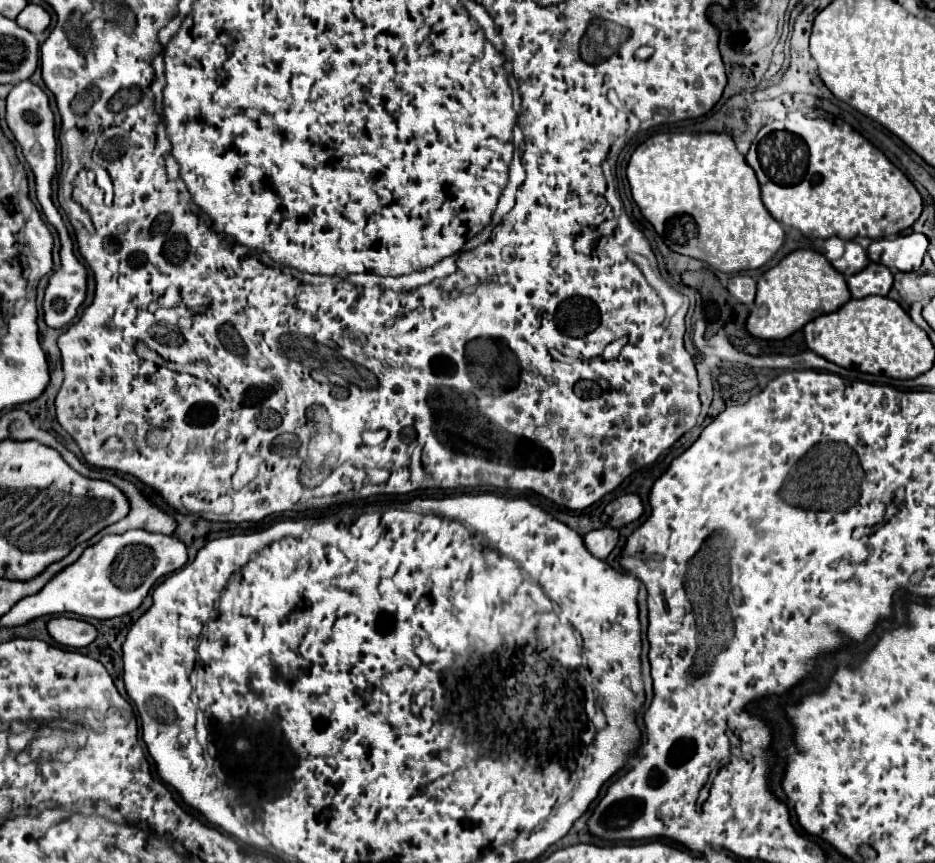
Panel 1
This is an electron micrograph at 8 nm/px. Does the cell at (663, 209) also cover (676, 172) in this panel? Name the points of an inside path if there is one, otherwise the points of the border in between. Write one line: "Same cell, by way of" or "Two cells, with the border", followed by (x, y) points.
Same cell, by way of (673, 191)

